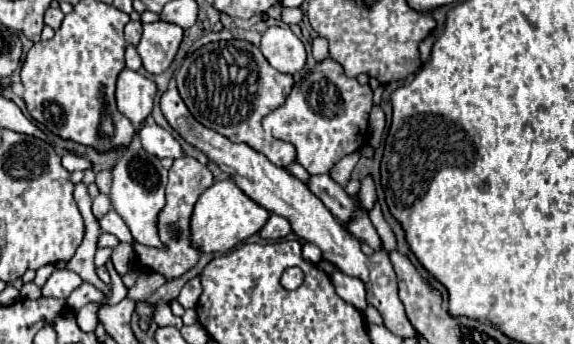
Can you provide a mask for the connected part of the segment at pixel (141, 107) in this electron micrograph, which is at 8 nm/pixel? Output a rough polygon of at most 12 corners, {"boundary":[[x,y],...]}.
{"boundary":[[125,67],[117,107],[133,125],[151,115],[151,79]]}

